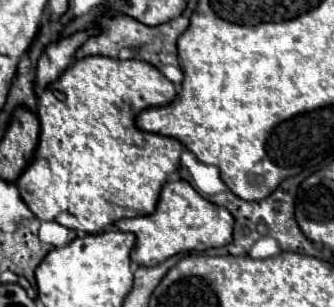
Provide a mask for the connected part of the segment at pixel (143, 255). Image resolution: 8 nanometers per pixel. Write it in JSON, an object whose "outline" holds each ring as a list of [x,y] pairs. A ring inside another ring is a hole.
{"outline":[[[176,179],[162,187],[160,201],[152,215],[136,219],[120,219],[114,223],[120,231],[130,231],[136,235],[136,251],[132,261],[140,267],[154,267],[178,253],[198,253],[212,247],[222,247],[232,241],[232,215],[202,195],[198,195],[188,181]]]}

